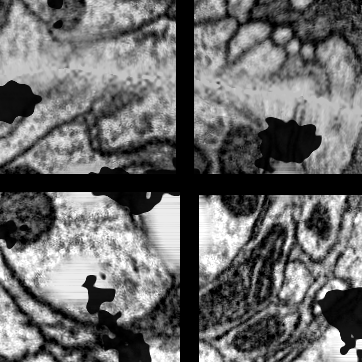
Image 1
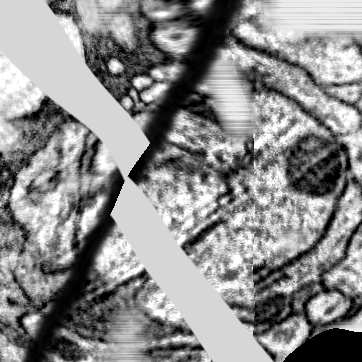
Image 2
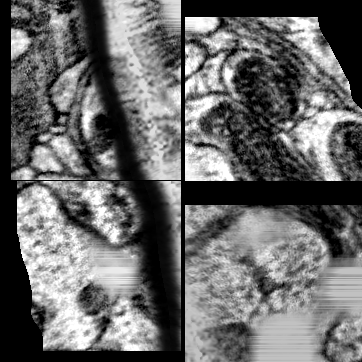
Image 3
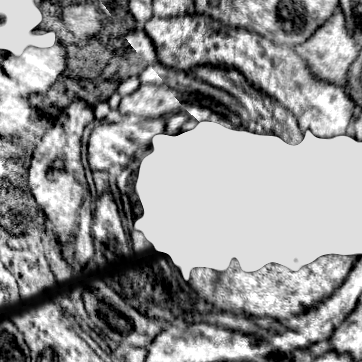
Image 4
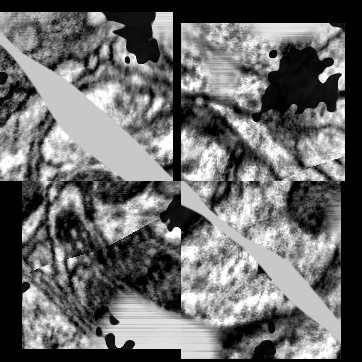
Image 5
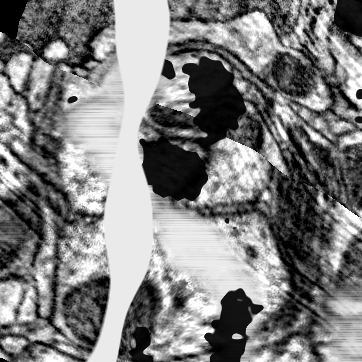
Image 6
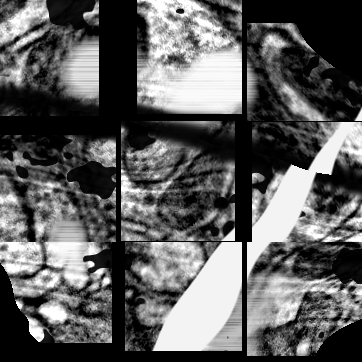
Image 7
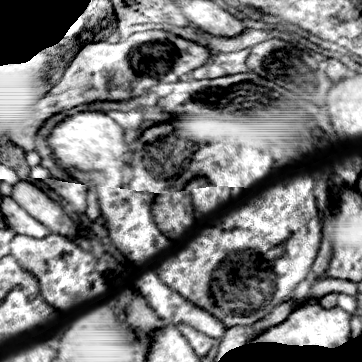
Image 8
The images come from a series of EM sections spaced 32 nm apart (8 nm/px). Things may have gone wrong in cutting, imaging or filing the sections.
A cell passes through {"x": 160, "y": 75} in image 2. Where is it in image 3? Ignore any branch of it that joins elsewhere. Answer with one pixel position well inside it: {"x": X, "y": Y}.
{"x": 42, "y": 159}

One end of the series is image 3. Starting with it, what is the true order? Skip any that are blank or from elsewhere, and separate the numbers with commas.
3, 7, 6, 8, 5, 1, 4, 2

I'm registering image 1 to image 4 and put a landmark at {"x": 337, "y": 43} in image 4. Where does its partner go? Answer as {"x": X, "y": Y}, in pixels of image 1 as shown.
{"x": 18, "y": 38}

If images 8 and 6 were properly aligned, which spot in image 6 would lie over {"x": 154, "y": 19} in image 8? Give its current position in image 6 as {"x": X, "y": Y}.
{"x": 317, "y": 59}

